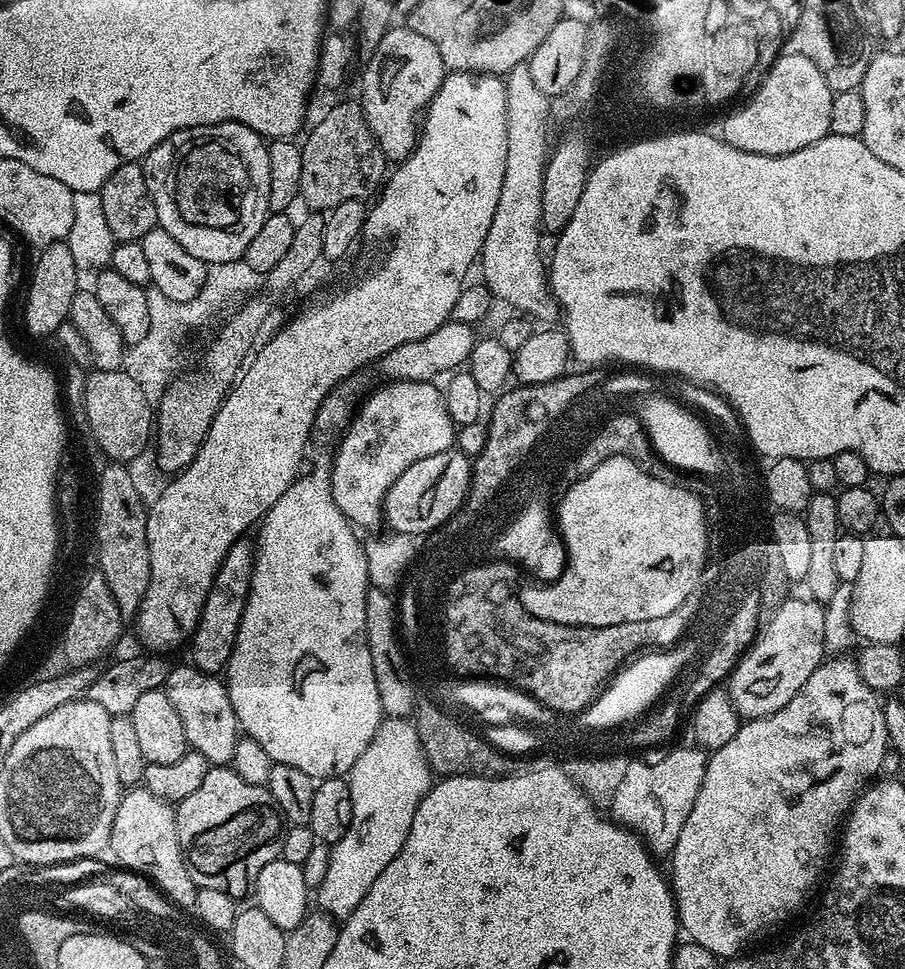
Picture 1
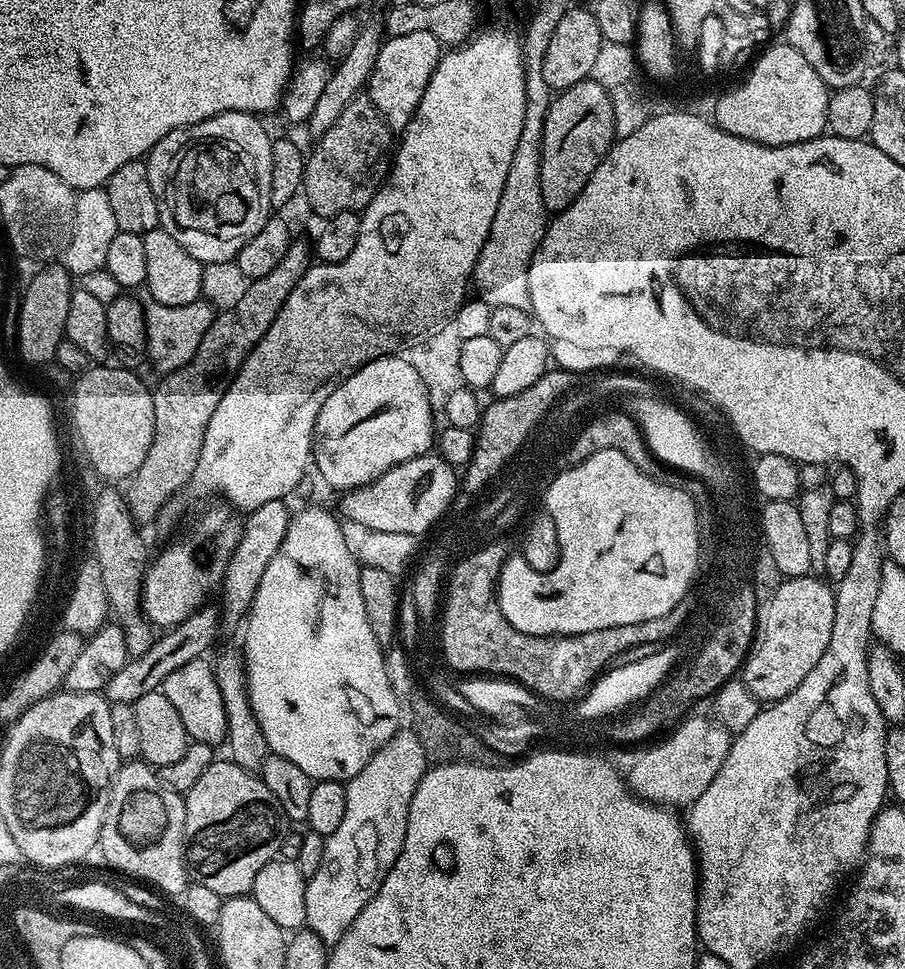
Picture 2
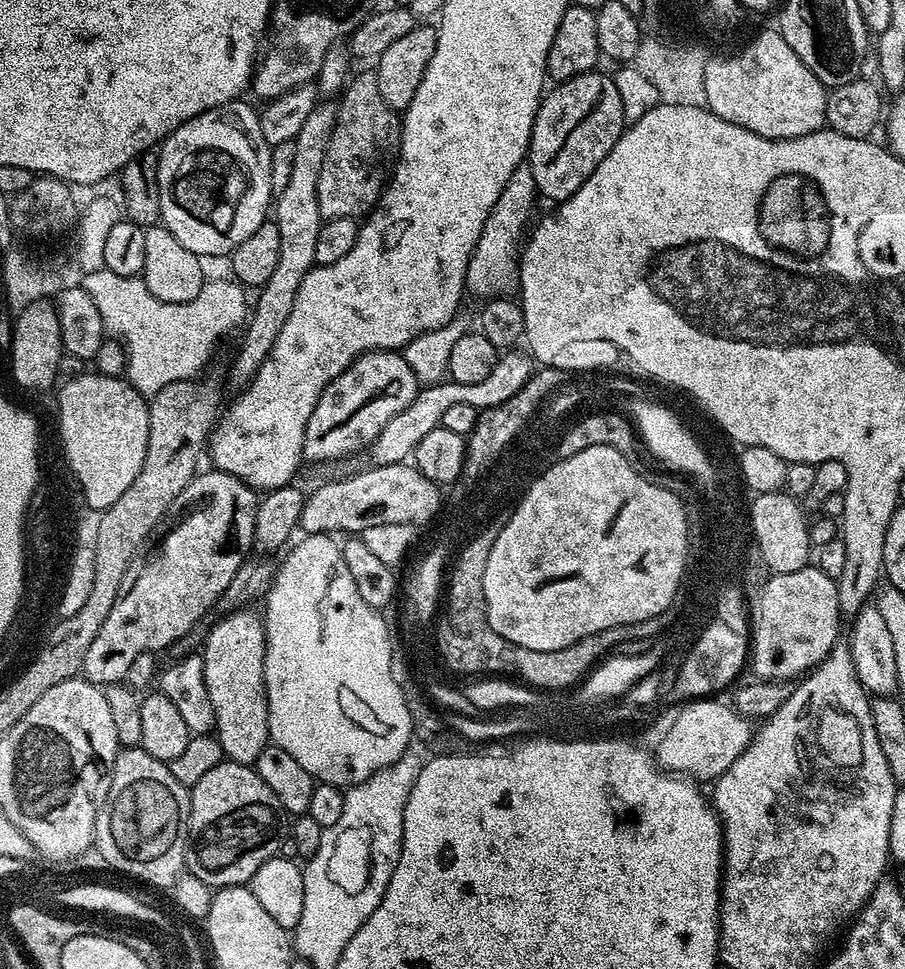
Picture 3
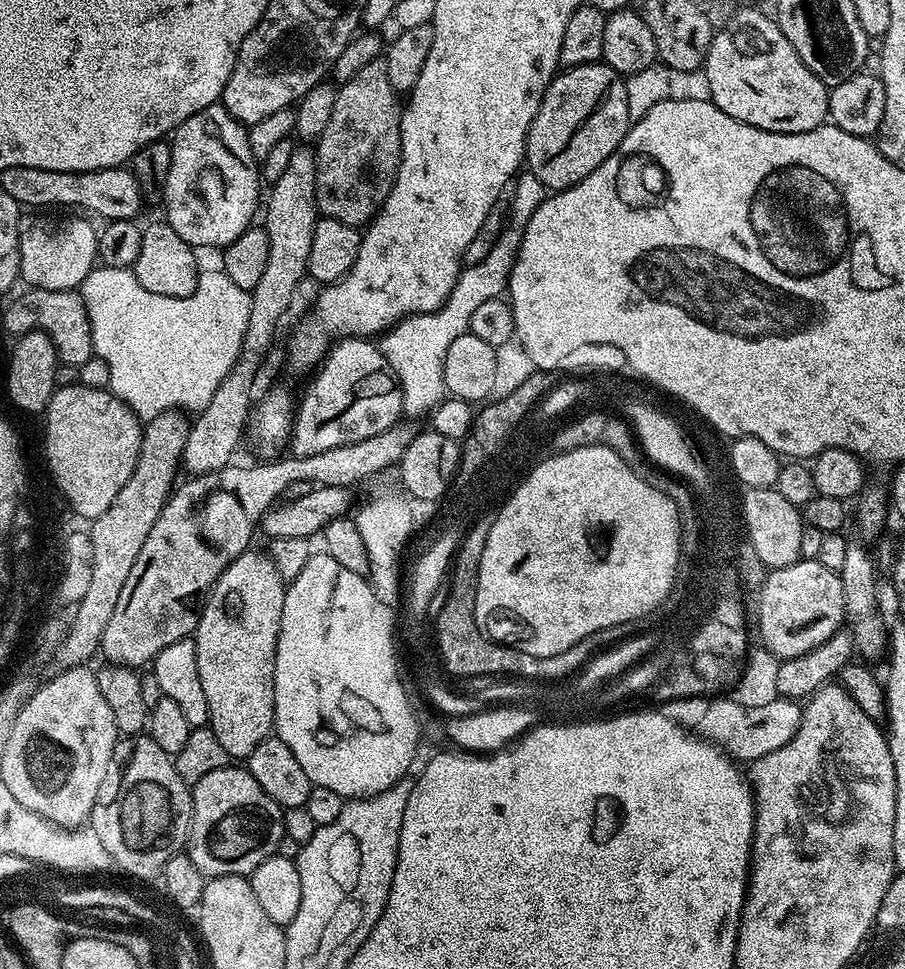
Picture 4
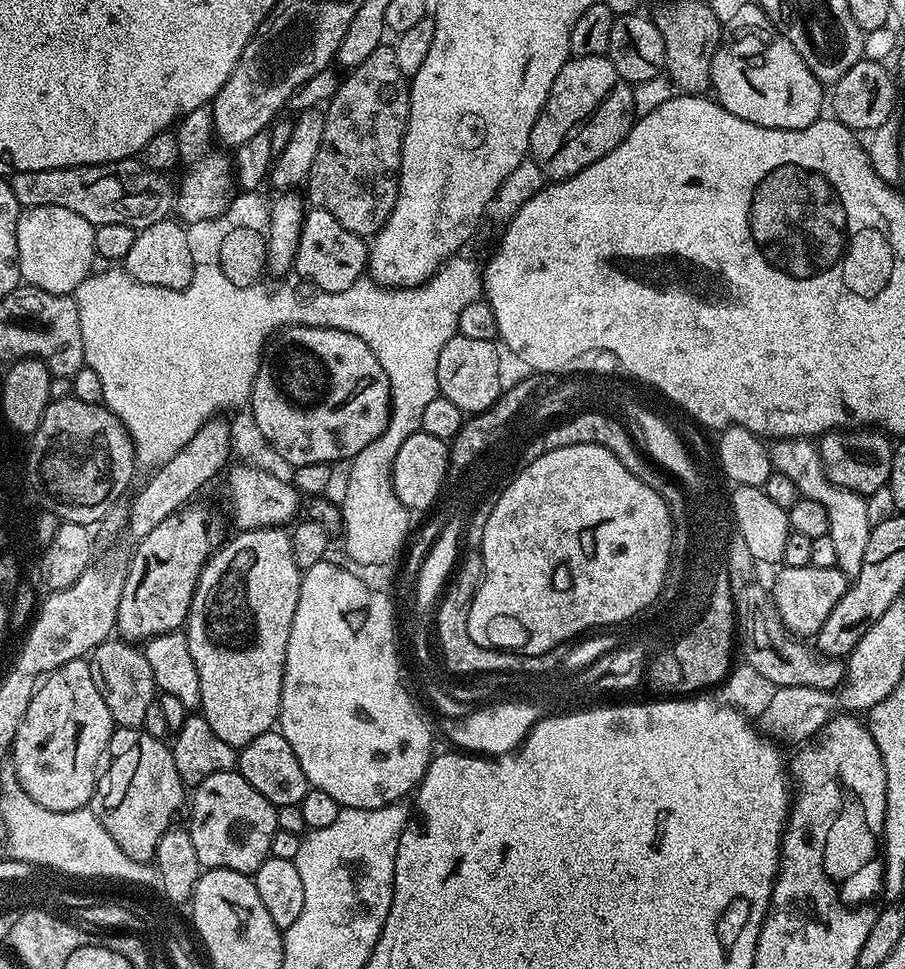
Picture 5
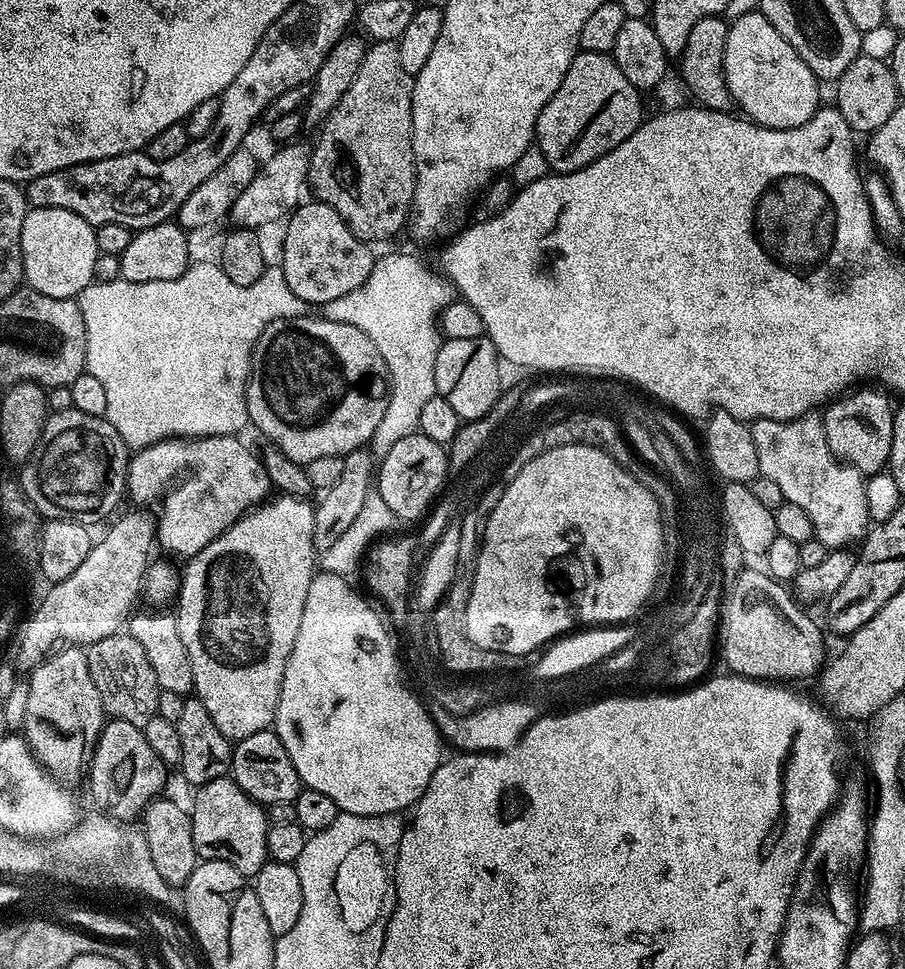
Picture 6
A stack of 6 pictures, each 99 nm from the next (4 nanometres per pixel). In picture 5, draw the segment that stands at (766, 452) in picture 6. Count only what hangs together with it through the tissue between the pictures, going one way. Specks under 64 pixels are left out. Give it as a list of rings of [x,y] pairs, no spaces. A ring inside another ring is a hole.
[[[780,438],[771,445],[770,455],[773,469],[796,483],[801,497],[817,500],[825,507],[829,514],[829,532],[835,548],[837,548],[838,562],[836,567],[845,572],[850,578],[860,574],[862,558],[866,558],[866,546],[870,542],[870,534],[874,523],[873,517],[868,517],[868,503],[858,492],[851,492],[840,488],[828,479],[824,463],[820,457],[820,449],[808,438]]]

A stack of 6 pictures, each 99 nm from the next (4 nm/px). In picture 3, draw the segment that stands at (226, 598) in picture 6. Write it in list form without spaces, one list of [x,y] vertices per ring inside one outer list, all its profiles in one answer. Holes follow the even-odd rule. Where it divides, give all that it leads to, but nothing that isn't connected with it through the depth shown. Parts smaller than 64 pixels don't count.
[[[239,610],[219,617],[220,621],[202,640],[204,658],[204,677],[206,690],[210,690],[210,702],[214,705],[216,727],[214,734],[222,746],[225,757],[236,764],[255,765],[258,754],[268,747],[268,691],[264,685],[264,659],[266,658],[266,638],[264,637],[264,621],[252,610]]]

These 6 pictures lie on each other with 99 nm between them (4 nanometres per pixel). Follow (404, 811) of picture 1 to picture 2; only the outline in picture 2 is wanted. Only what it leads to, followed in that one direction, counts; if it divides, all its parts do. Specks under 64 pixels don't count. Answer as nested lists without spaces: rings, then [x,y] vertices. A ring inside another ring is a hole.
[[[401,730],[362,766],[354,778],[346,784],[346,818],[342,818],[342,826],[334,830],[324,841],[324,857],[322,866],[314,875],[306,880],[306,918],[304,923],[307,931],[318,934],[322,942],[329,946],[337,944],[346,934],[350,922],[362,914],[362,906],[378,894],[378,886],[390,874],[390,866],[398,858],[402,850],[402,842],[406,838],[406,822],[410,814],[410,802],[414,798],[414,790],[418,790],[418,782],[422,782],[424,773],[428,771],[430,761],[426,750],[422,750],[422,742],[418,742],[415,731]]]

